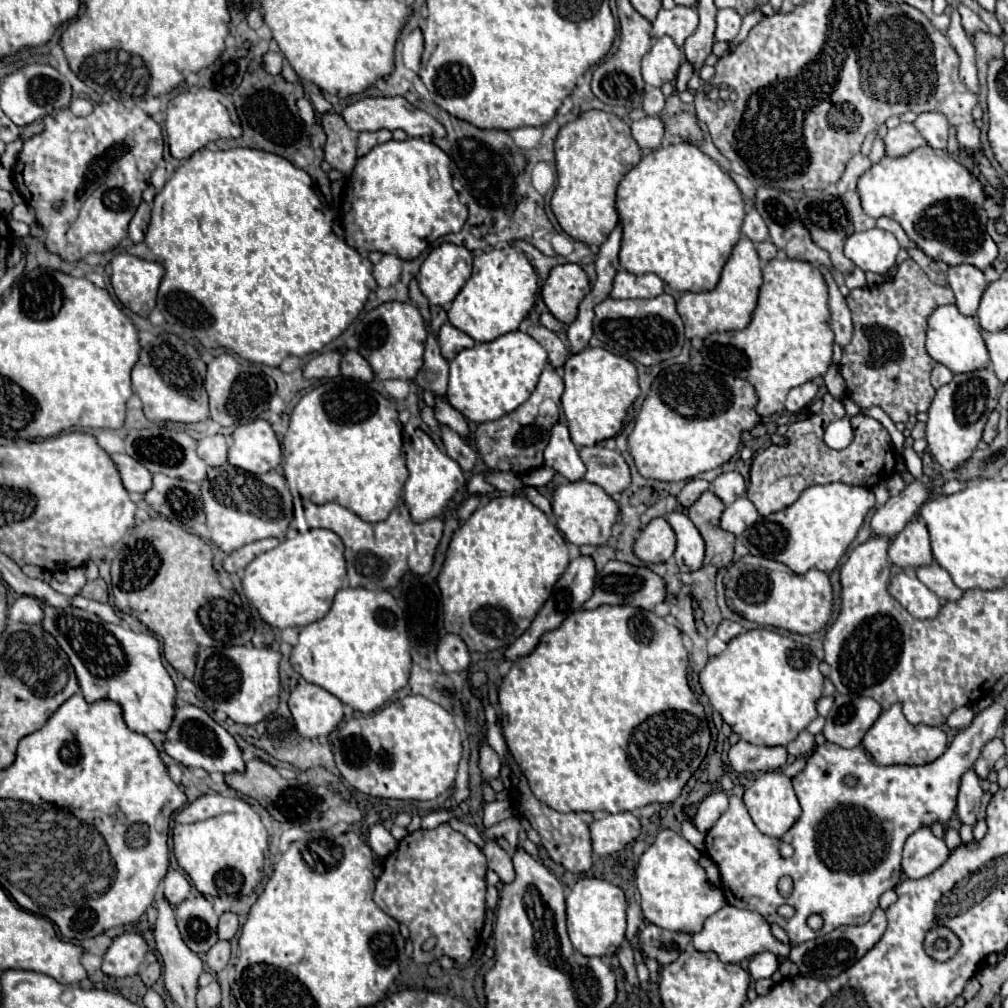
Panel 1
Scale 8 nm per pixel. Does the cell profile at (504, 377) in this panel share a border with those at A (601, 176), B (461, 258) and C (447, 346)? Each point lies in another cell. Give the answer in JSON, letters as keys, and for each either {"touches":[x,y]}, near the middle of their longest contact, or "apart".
{"A":"apart","B":"apart","C":{"touches":[461,350]}}

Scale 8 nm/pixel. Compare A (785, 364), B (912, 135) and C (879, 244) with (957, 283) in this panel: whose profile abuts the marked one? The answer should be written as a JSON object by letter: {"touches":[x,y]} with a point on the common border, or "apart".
{"A":"apart","B":"apart","C":"apart"}

